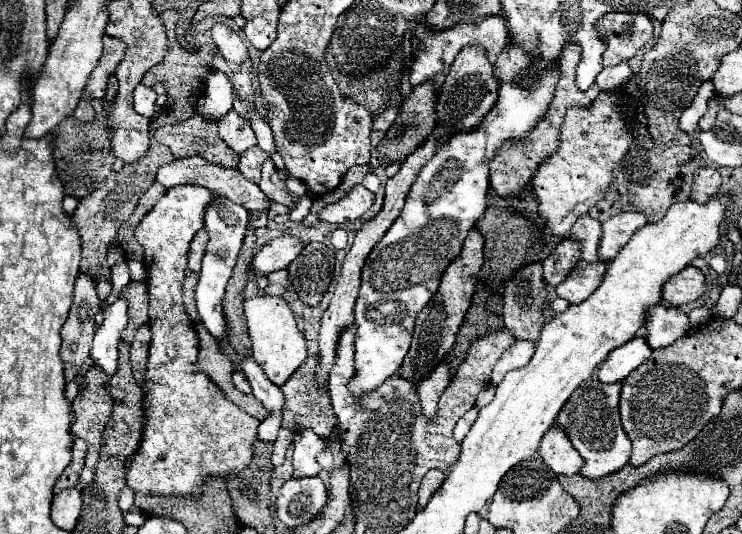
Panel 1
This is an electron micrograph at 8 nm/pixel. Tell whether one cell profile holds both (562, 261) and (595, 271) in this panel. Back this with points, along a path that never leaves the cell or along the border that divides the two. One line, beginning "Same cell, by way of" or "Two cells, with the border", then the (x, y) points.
Two cells, with the border (553, 289), (554, 287), (557, 287), (559, 284), (561, 284), (561, 282), (569, 275), (569, 272), (577, 265), (577, 262), (579, 262), (580, 259)

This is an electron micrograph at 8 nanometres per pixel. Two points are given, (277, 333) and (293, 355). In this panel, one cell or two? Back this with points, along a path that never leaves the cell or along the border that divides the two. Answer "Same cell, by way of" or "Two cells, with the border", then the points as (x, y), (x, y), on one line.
Same cell, by way of (292, 352)

